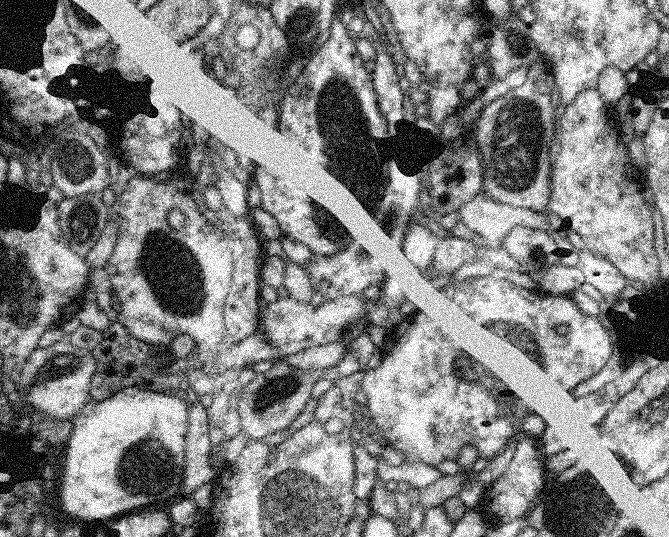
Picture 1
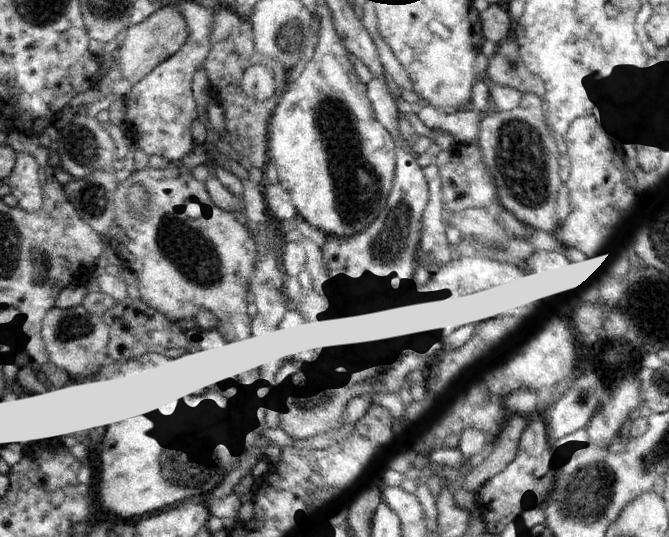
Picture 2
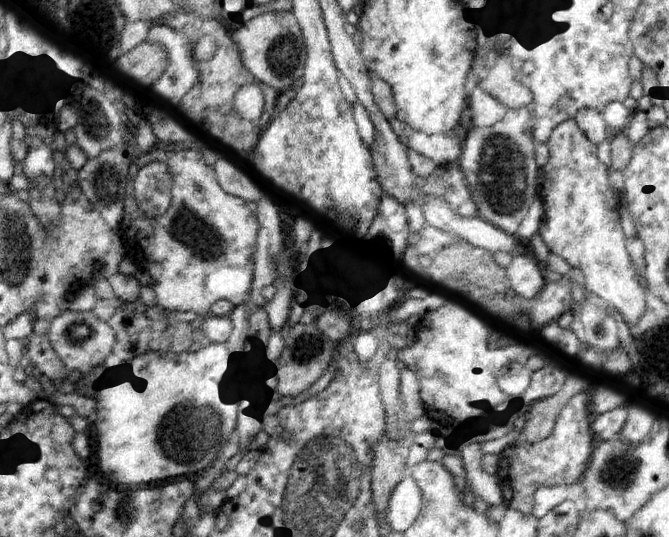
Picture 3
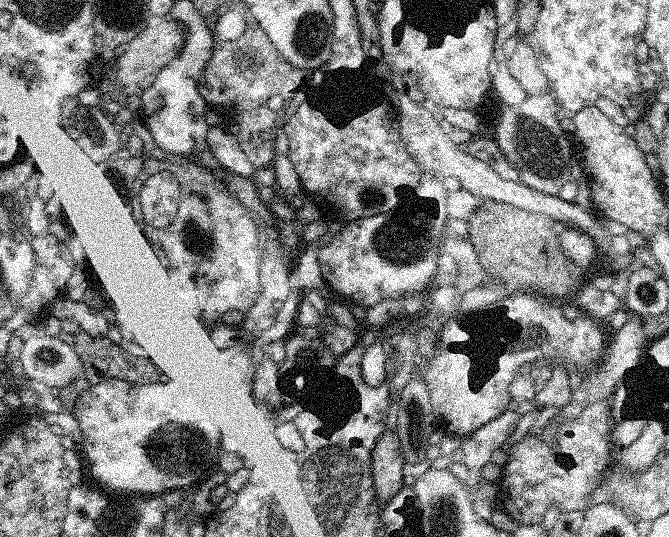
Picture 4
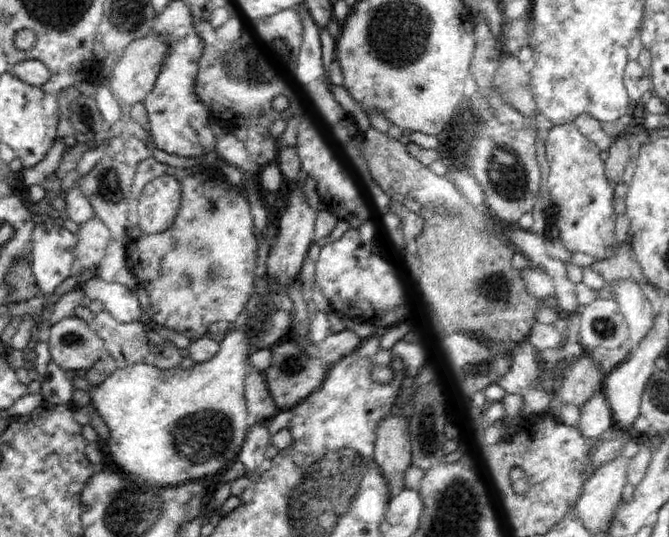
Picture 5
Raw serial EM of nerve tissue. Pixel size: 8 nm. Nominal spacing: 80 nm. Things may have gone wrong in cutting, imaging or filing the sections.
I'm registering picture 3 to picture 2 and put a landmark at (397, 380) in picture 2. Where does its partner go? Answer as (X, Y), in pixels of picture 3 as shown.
(386, 325)

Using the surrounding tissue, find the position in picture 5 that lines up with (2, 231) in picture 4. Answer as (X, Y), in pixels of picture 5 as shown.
(36, 210)

